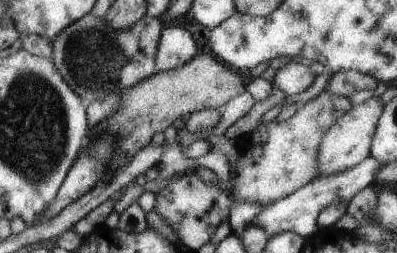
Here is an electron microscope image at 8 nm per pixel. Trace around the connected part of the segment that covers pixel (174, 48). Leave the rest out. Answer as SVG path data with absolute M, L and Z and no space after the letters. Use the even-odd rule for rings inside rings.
M175 21L165 22L156 55L157 71L183 65L197 55L196 43L190 29Z

